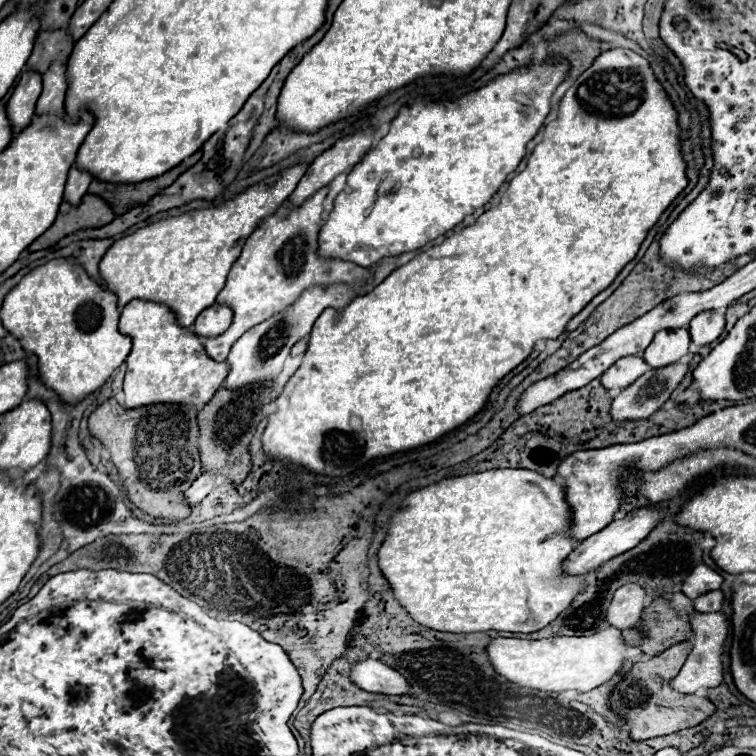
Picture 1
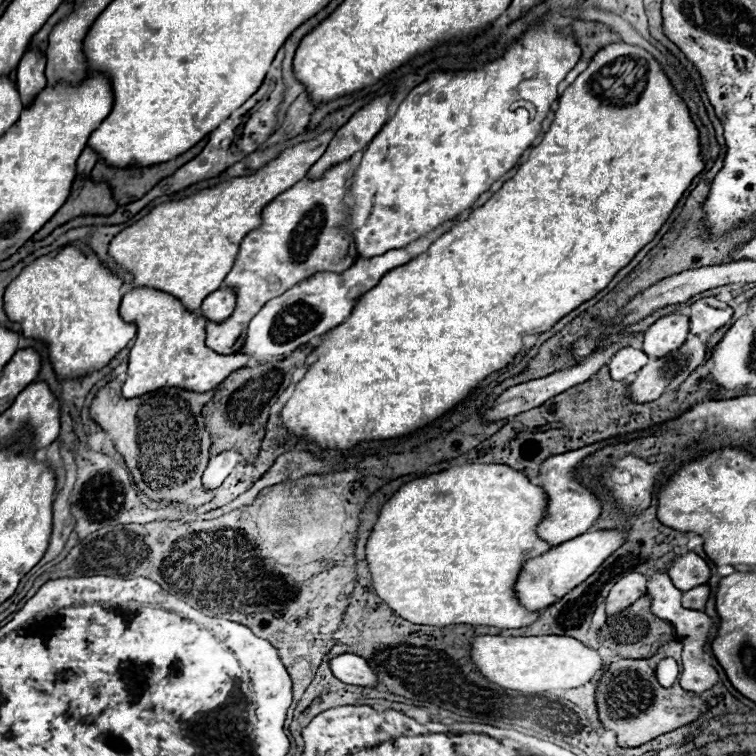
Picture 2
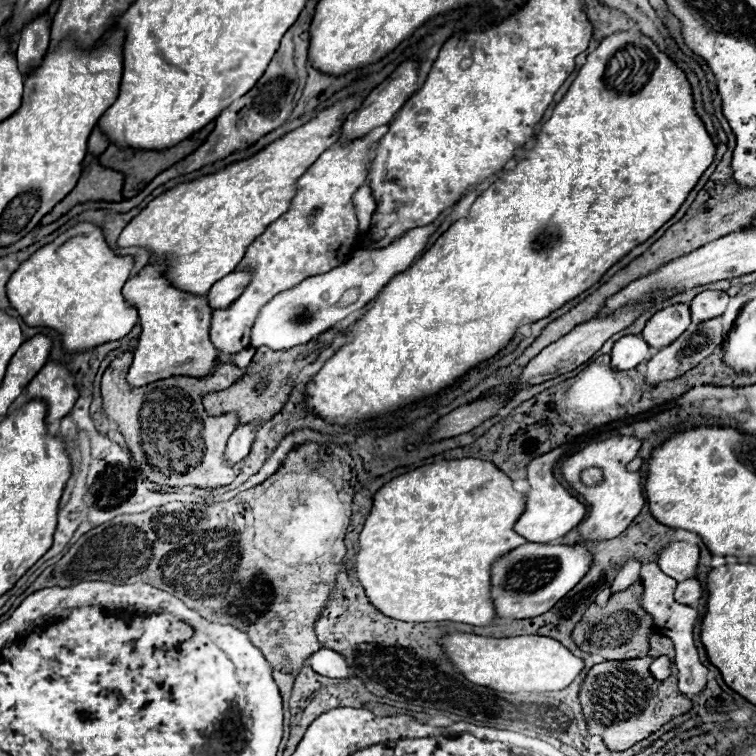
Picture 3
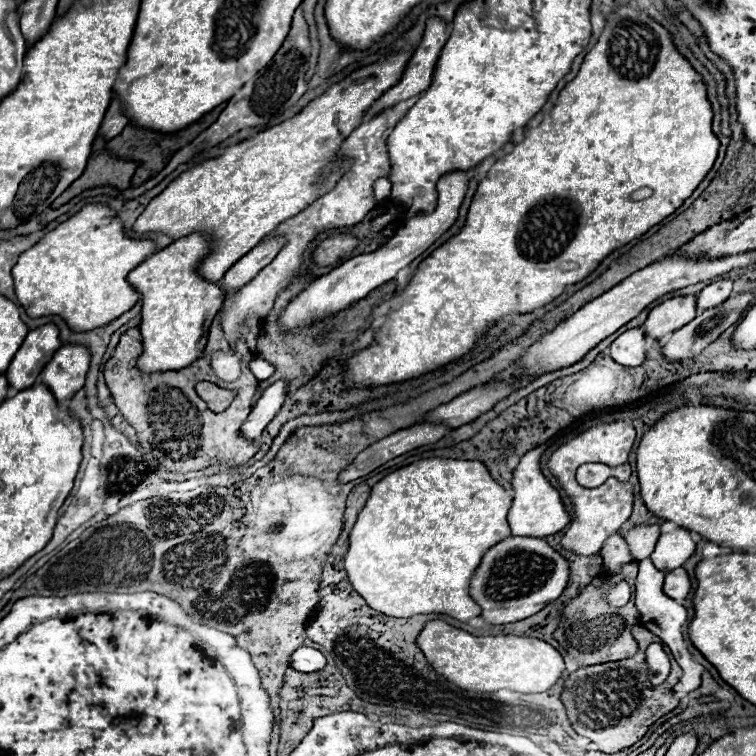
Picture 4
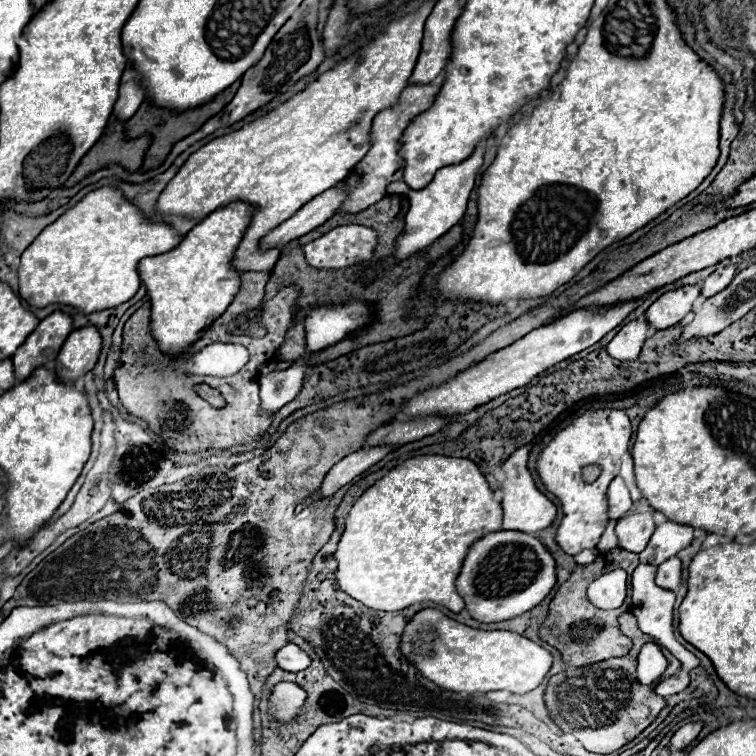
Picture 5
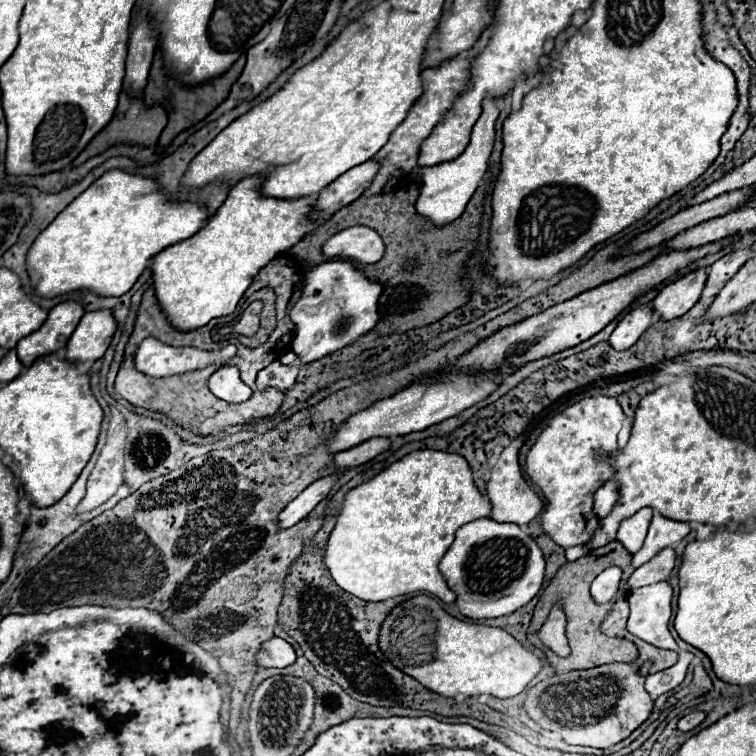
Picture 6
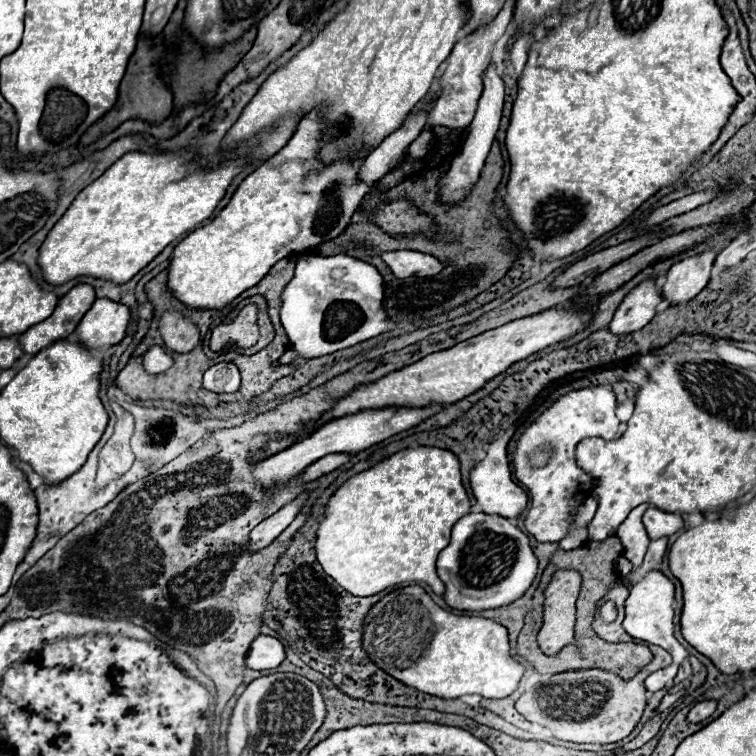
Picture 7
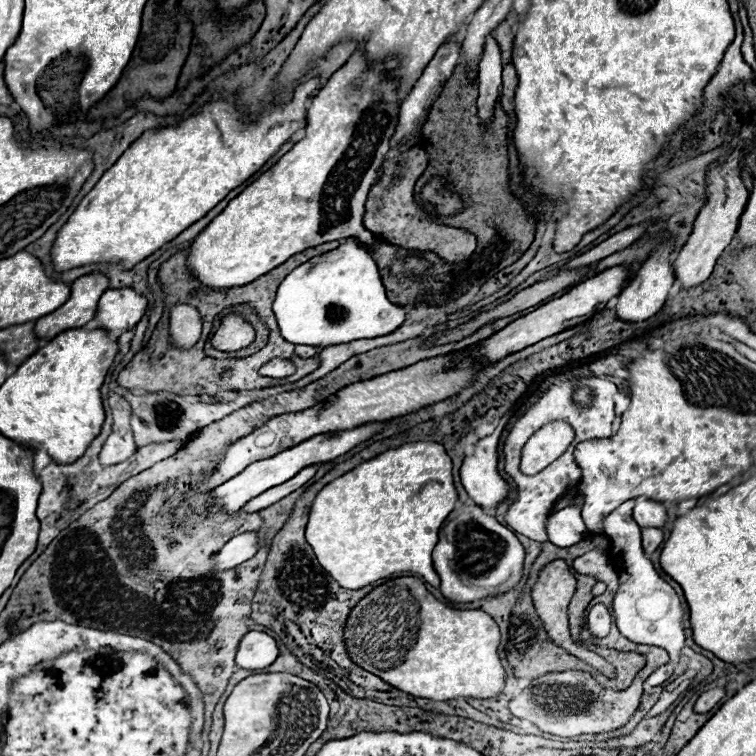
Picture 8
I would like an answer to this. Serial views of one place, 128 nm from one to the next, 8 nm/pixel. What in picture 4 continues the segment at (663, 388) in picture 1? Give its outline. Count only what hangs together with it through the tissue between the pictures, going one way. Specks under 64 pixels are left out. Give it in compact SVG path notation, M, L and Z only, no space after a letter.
M732 292L730 298L720 302L720 306L700 312L692 322L682 326L674 336L662 346L662 352L668 360L682 360L698 356L710 342L714 342L726 328L736 324L742 318L744 308L752 302L752 292Z

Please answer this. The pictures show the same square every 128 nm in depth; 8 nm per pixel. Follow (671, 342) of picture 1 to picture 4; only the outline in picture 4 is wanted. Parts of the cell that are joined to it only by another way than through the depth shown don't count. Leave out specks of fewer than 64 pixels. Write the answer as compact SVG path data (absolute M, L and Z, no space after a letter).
M676 296L650 310L644 330L650 338L658 340L664 334L678 330L696 316L696 296Z

